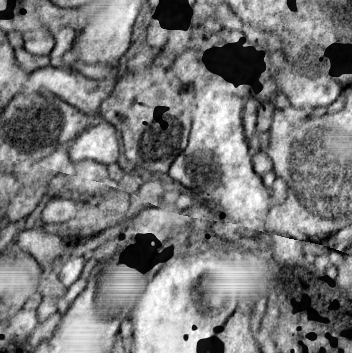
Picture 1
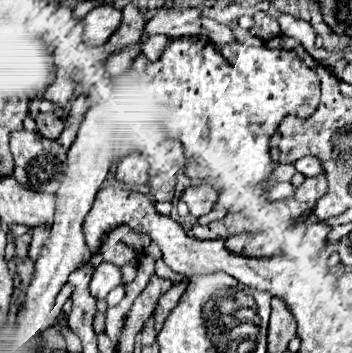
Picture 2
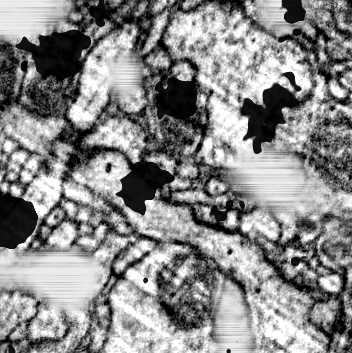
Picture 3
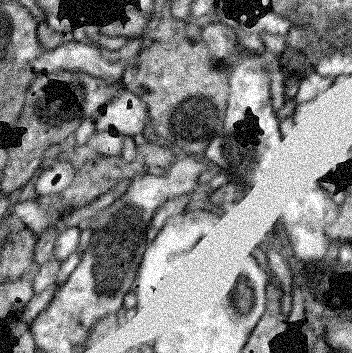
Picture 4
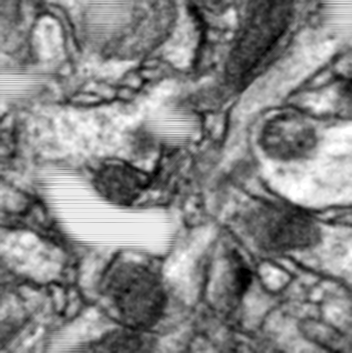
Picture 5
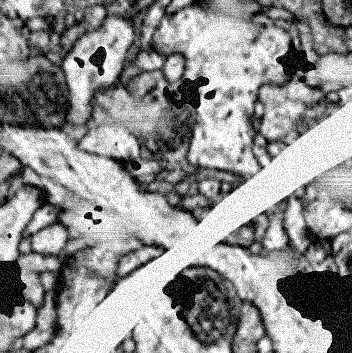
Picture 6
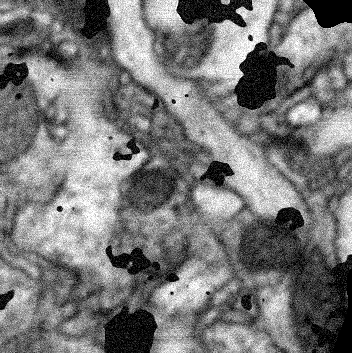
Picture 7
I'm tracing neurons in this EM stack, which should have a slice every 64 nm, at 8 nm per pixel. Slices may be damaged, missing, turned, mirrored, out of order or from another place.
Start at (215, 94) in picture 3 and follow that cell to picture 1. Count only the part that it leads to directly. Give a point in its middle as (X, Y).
(216, 166)

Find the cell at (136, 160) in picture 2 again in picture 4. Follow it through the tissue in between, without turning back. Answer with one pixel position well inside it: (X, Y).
(91, 59)

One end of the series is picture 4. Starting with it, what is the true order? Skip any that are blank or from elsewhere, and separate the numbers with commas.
4, 1, 5, 7, 6, 3, 2

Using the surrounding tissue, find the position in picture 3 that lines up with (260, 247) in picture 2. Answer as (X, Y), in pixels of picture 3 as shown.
(223, 225)

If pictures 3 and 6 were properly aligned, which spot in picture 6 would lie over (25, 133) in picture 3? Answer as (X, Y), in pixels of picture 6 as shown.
(12, 142)

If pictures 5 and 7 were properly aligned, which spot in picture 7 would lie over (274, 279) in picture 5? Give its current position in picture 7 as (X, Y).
(309, 113)

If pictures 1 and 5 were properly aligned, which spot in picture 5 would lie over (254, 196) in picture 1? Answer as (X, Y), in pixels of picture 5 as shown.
(163, 86)

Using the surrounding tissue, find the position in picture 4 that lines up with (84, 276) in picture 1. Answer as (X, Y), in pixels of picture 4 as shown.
(81, 247)

